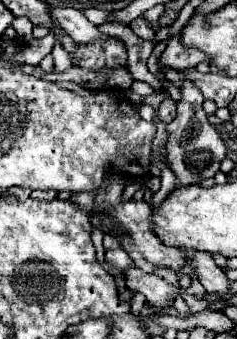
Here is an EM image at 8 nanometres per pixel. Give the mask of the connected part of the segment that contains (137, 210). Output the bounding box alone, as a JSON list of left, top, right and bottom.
[70,173,186,273]

